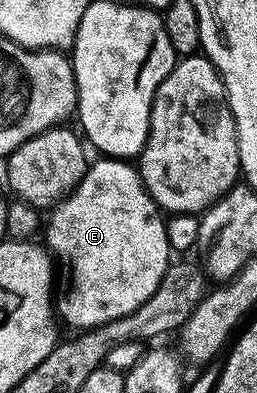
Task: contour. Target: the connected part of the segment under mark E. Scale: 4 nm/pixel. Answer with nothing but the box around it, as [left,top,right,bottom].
[45,156,173,332]

